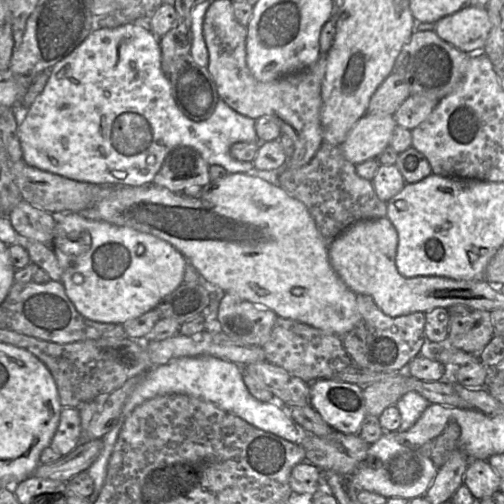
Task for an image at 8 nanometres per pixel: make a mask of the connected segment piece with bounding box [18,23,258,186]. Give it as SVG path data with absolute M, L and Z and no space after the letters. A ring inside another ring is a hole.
M128 23L115 28L97 28L82 41L70 54L50 68L50 76L44 89L29 107L26 116L18 126L18 136L23 153L23 161L37 169L50 172L79 182L94 184L121 184L141 186L153 184L156 173L161 168L168 153L176 147L185 146L197 150L208 165L220 165L231 173L247 173L253 169L253 163L238 161L230 154L231 146L236 142L258 142L255 120L239 114L219 98L213 114L206 120L196 122L187 118L179 109L171 92L169 79L161 67L159 38L142 23Z

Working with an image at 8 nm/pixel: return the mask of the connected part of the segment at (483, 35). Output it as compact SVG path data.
M465 5L435 23L437 35L457 49L471 55L483 50L491 29L486 7Z

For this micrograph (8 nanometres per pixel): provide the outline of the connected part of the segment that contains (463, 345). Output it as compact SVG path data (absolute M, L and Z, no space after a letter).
M474 309L466 315L451 314L447 341L455 348L479 355L495 336L490 312Z

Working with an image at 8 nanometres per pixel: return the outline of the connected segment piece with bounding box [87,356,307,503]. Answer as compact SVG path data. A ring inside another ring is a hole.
M212 356L173 359L166 364L153 366L143 376L141 376L139 384L127 399L118 422L112 430L102 438L102 451L87 470L94 483L93 492L88 497L88 500L91 503L94 503L97 500L105 483L108 463L125 420L136 407L144 402L158 396L169 394L185 394L204 399L243 419L258 429L270 432L298 445L301 445L305 433L307 433L301 426L295 423L295 421L288 415L285 408L278 402L274 400L273 402L263 403L256 400L249 393L243 381L243 370L240 365Z

